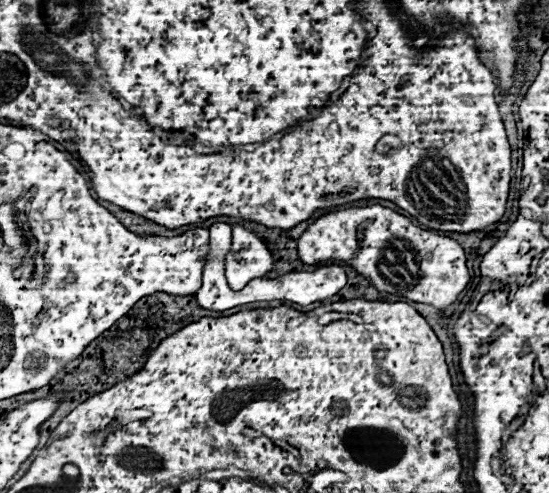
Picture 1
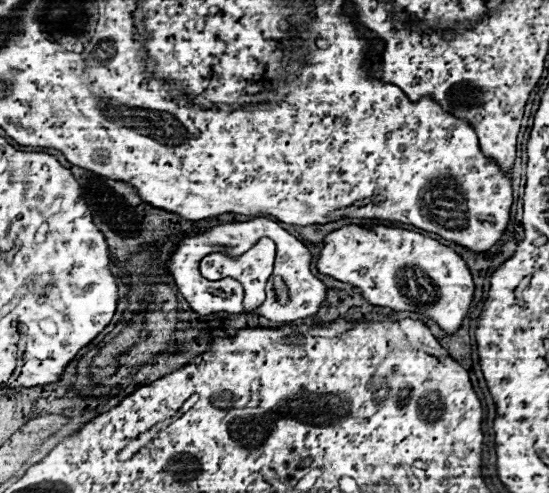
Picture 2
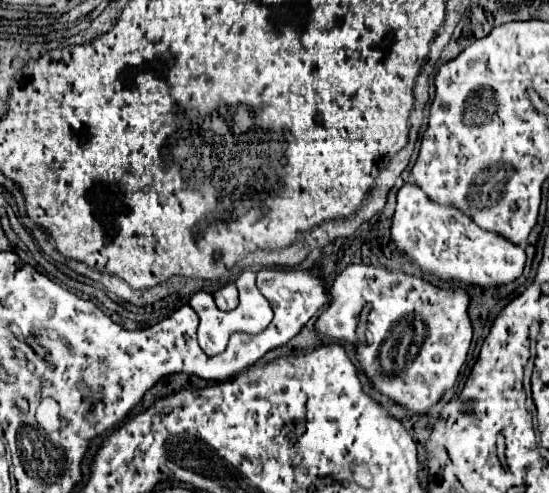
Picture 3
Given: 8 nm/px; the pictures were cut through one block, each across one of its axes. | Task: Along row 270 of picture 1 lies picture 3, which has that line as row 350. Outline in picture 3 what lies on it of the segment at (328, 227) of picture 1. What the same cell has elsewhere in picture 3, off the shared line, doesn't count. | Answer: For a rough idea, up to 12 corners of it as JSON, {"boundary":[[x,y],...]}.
{"boundary":[[354,264],[316,322],[382,394],[428,410],[472,342],[470,296]]}

